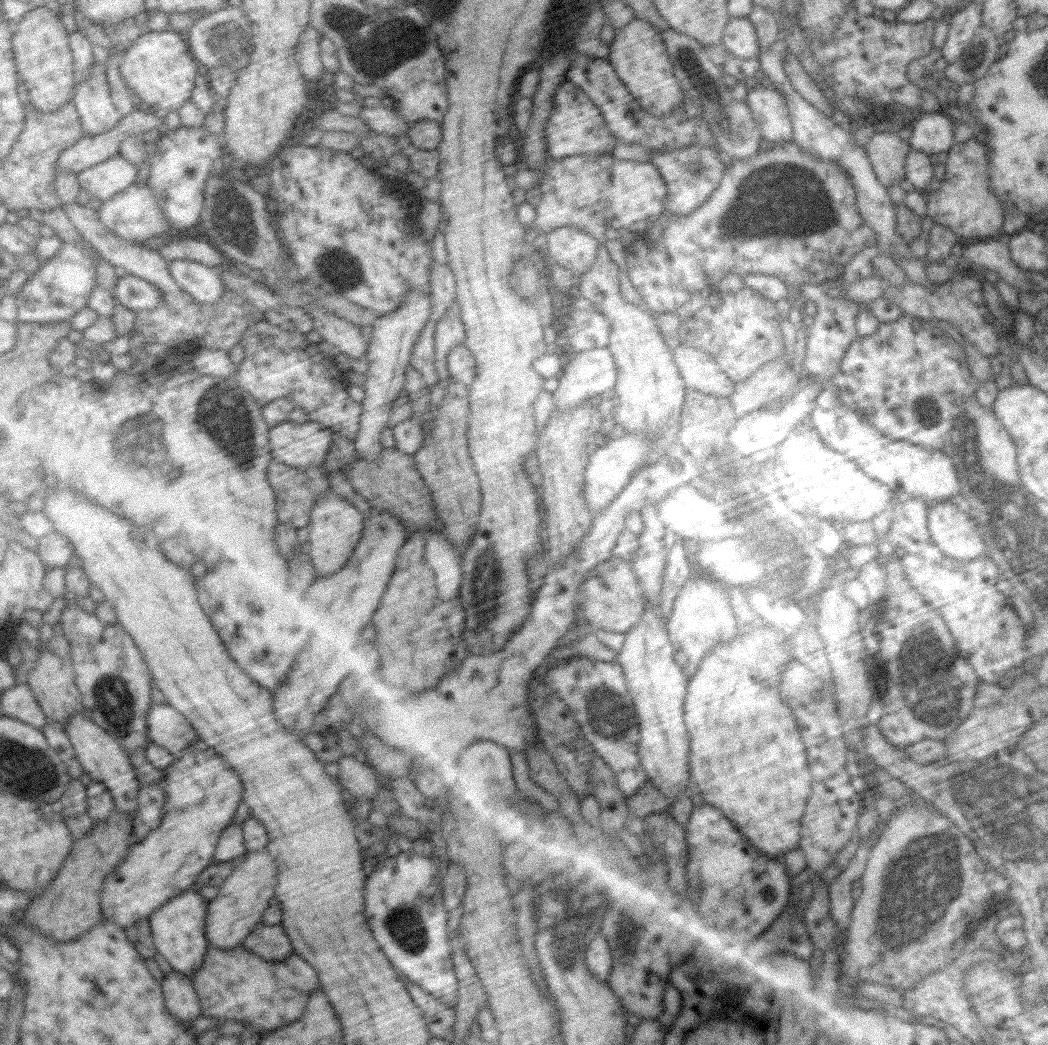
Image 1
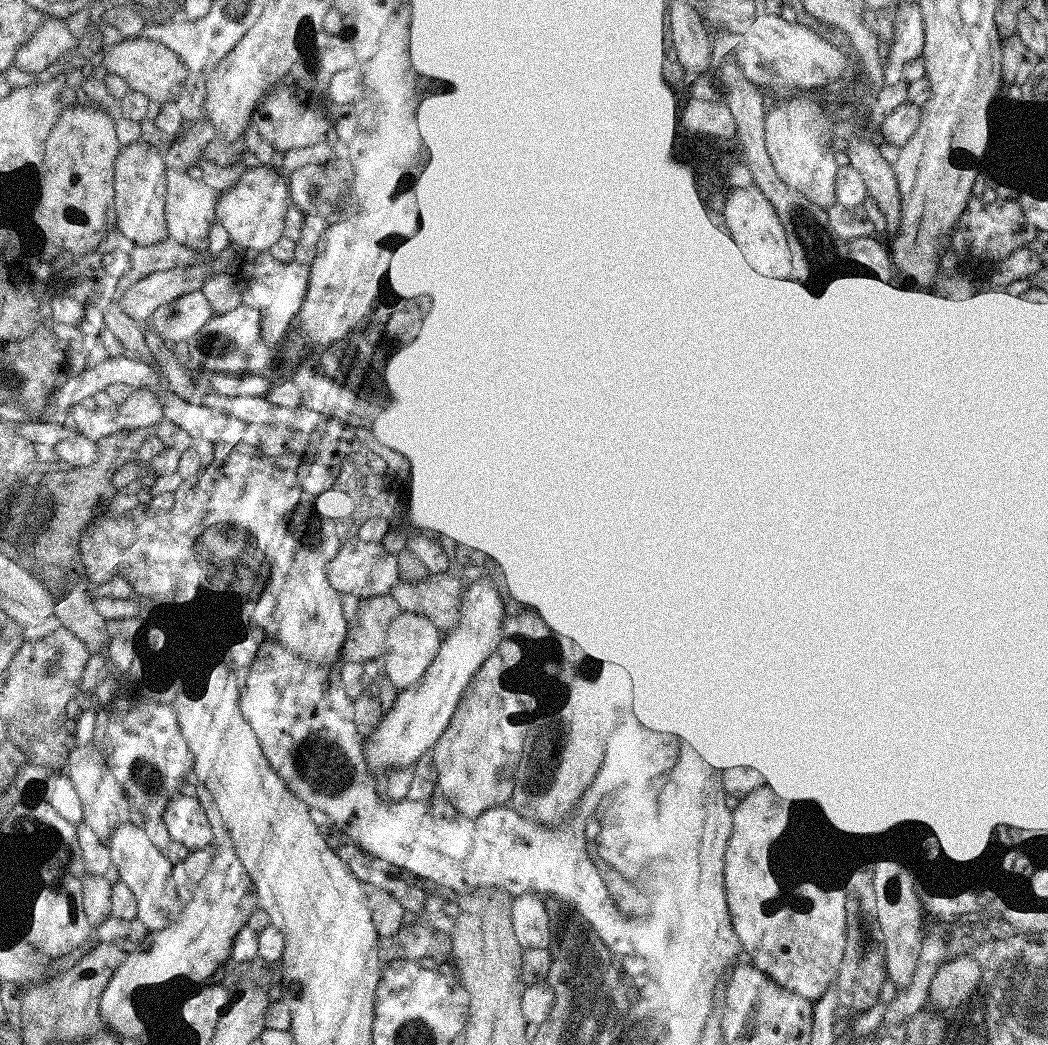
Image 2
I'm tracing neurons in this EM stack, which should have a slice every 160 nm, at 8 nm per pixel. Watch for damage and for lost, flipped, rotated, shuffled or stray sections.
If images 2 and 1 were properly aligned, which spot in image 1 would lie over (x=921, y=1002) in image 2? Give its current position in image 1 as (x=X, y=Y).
(x=895, y=832)

